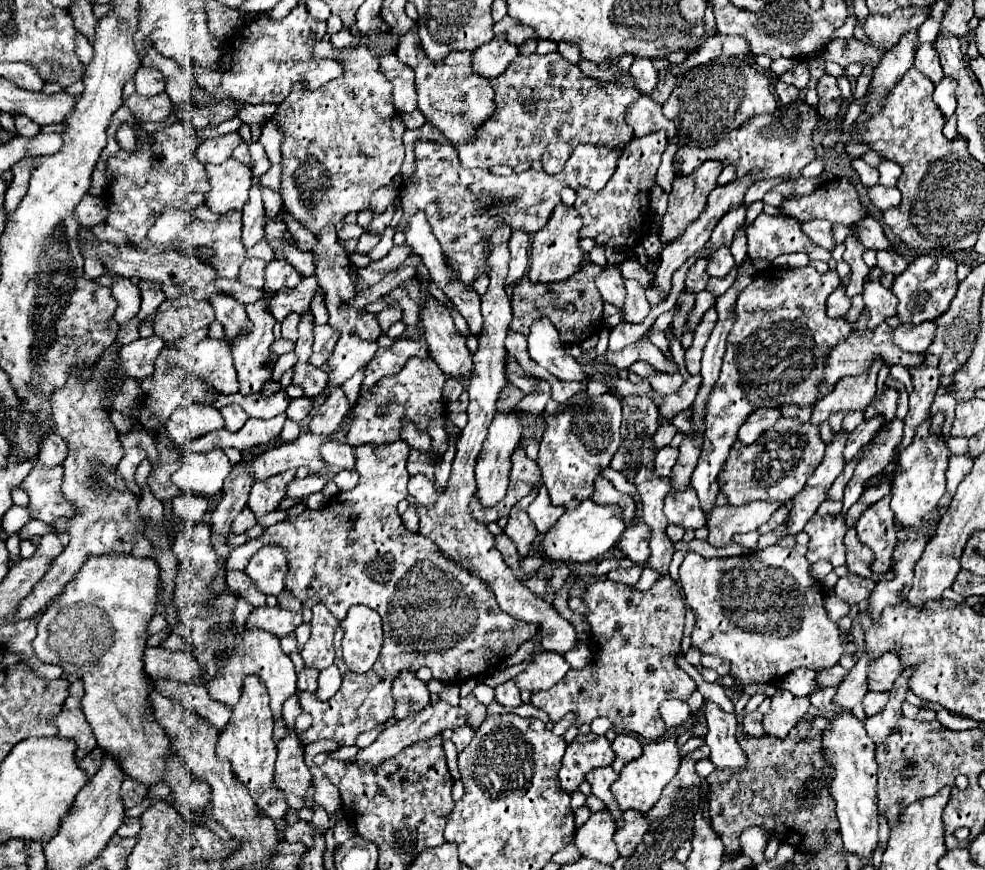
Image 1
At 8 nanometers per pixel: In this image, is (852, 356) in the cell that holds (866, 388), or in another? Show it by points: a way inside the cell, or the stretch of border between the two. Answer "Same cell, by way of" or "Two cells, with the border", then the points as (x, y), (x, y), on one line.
Two cells, with the border (835, 386), (839, 379), (863, 374), (863, 371), (866, 371), (867, 367), (870, 367), (871, 363), (877, 360), (882, 361), (883, 367)

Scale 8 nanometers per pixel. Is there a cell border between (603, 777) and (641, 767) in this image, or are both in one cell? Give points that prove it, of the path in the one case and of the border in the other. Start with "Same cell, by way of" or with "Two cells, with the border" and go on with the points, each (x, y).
Two cells, with the border (619, 773), (618, 779), (611, 785), (611, 791), (618, 803), (619, 809), (623, 811)

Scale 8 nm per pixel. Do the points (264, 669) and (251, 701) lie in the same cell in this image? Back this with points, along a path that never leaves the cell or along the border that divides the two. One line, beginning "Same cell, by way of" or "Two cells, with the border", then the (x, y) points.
Two cells, with the border (231, 707), (236, 706), (241, 698), (244, 680), (248, 676), (256, 675), (265, 684), (275, 721)

